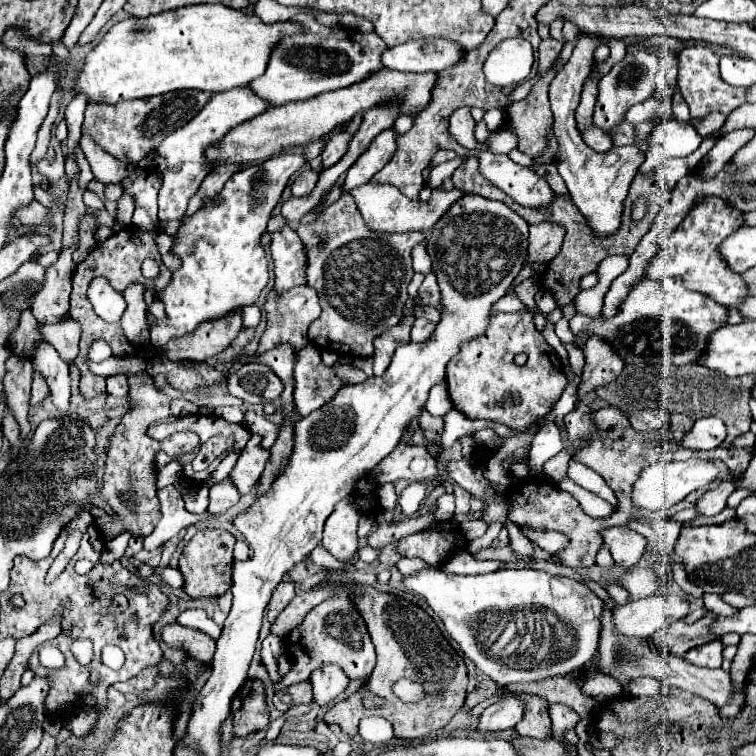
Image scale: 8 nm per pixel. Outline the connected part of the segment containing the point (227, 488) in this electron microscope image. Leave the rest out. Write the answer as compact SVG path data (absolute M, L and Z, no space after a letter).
M226 478L218 484L214 484L210 488L210 506L208 506L208 512L214 514L214 516L220 516L220 514L226 514L226 510L236 504L240 500L240 494L238 490L234 488L232 480Z

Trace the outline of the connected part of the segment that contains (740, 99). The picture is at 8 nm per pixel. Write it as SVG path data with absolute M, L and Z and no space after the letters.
M694 46L694 48L684 48L680 52L680 72L678 72L678 84L680 90L690 106L690 116L694 120L702 120L704 116L712 114L712 112L720 112L724 116L728 116L734 108L746 104L746 90L748 88L736 88L726 84L720 78L720 70L718 70L718 56L710 50L710 48L702 48L702 46Z

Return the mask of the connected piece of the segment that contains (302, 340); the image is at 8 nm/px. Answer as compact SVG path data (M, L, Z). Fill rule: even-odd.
M296 286L294 290L286 290L286 294L274 294L274 290L268 292L264 310L266 310L268 322L266 322L266 330L264 330L262 338L260 338L258 354L282 344L282 342L290 342L296 348L306 346L308 344L306 330L308 330L310 322L320 316L320 302L318 302L318 294L314 294L314 288Z

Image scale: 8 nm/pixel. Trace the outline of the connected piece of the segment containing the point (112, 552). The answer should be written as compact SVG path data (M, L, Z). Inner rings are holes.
M123 532L110 542L106 543L102 553L104 558L102 561L113 562L114 560L119 560L124 555L130 538L131 534L129 532Z

